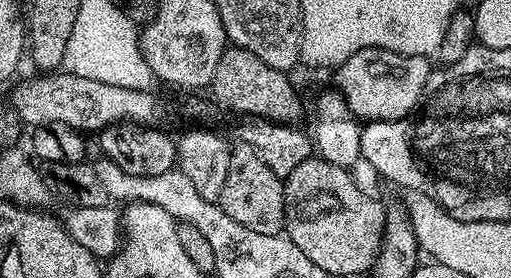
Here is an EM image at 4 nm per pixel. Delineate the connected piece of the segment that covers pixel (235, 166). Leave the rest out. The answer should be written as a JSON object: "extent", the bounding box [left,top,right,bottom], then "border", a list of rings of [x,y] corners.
{"extent":[218,144,285,235],"border":[[[236,144],[231,151],[229,172],[225,185],[221,190],[218,204],[229,215],[229,219],[237,219],[249,231],[258,231],[261,235],[280,235],[285,229],[285,195],[283,181],[269,171],[265,159],[253,151],[253,147]]]}

